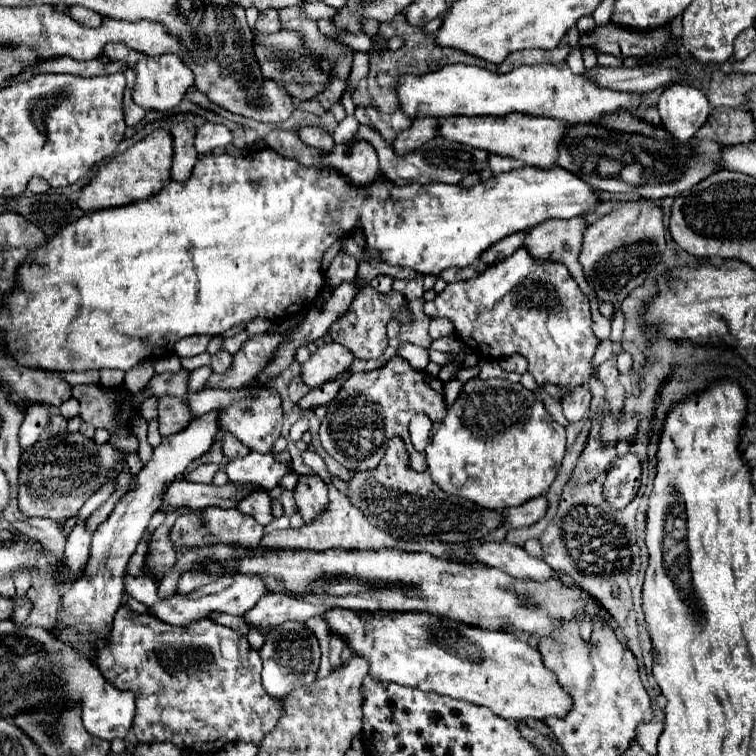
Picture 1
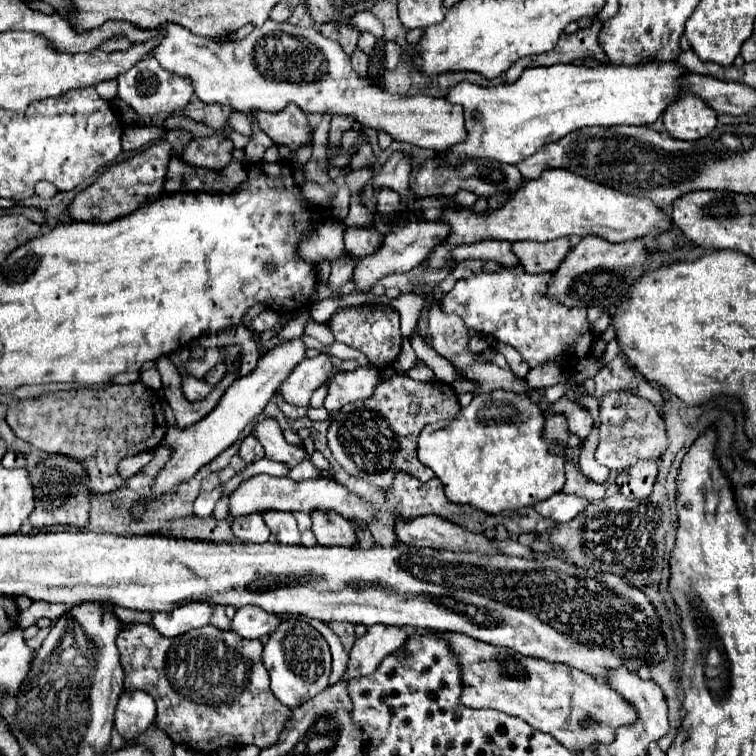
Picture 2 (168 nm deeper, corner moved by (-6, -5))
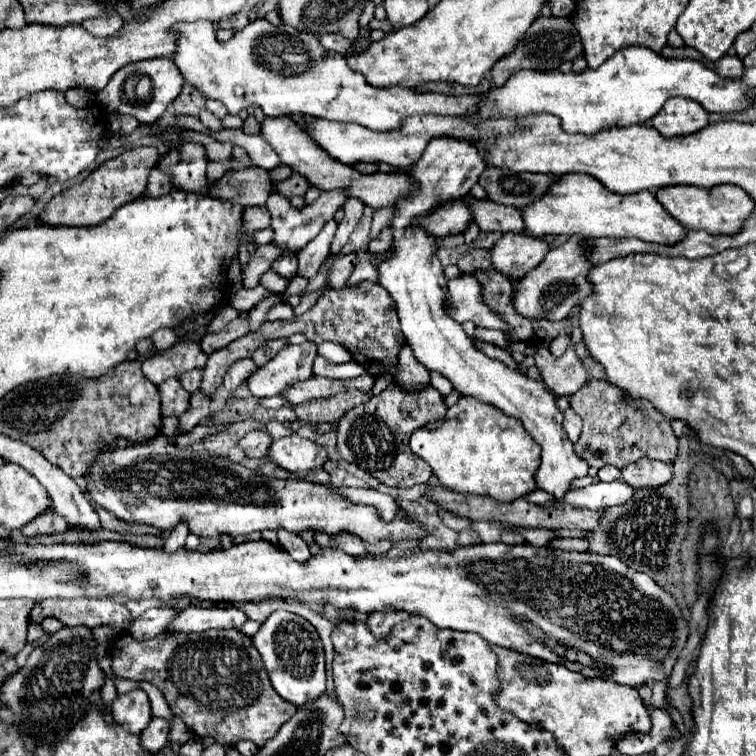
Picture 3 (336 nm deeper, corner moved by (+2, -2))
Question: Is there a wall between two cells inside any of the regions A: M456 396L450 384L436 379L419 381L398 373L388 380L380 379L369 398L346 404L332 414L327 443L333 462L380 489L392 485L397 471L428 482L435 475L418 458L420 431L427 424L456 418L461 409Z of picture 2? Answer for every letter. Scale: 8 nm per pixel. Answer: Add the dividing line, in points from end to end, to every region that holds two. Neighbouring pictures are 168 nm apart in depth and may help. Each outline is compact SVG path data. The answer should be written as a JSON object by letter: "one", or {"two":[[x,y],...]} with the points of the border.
{"A":"one"}

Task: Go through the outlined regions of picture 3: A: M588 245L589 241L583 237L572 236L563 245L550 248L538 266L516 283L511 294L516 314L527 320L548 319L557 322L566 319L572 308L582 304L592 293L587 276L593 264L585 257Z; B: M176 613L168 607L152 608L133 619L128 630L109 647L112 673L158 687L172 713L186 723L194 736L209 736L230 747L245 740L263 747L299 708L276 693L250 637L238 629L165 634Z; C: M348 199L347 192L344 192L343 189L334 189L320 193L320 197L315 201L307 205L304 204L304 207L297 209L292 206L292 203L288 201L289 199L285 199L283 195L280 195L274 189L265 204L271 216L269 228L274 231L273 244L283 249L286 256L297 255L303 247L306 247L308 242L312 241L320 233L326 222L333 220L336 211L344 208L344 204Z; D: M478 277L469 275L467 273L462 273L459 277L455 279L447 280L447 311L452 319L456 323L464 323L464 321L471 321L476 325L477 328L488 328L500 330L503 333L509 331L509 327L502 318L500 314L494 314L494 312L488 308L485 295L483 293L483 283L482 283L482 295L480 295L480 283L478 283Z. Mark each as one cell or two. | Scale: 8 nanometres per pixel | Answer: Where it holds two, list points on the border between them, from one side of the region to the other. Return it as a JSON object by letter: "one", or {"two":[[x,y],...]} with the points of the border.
{"A":"one","B":{"two":[[125,631],[133,638],[139,640],[164,634]]},"C":"one","D":"one"}

